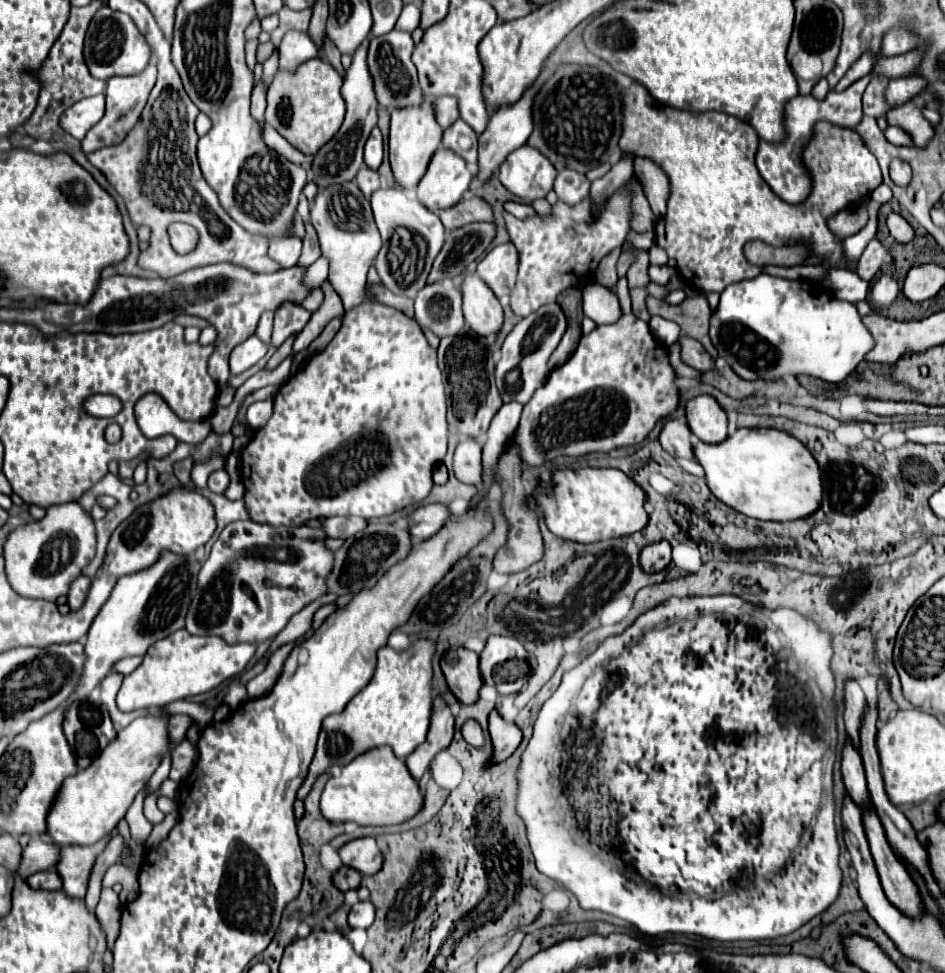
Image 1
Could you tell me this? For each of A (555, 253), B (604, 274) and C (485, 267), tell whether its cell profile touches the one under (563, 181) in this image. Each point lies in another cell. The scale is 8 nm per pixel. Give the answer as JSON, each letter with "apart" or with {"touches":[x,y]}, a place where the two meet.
{"A":{"touches":[573,204]},"B":"apart","C":"apart"}

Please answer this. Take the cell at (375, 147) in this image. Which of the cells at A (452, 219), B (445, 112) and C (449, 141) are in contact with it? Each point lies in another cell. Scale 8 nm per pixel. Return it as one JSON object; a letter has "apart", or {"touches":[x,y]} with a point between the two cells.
{"A":"apart","B":"apart","C":"apart"}

